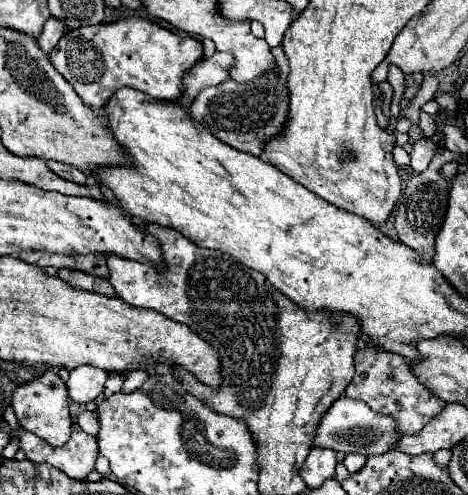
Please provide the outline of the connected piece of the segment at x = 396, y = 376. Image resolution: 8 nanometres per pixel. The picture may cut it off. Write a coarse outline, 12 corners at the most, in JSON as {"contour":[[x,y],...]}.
{"contour":[[361,346],[345,396],[417,434],[445,406],[403,356]]}

